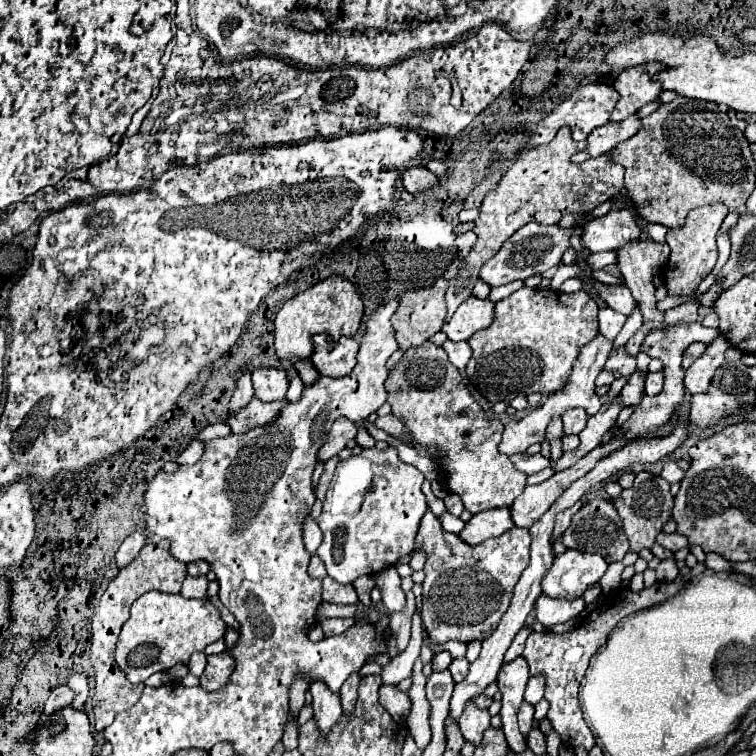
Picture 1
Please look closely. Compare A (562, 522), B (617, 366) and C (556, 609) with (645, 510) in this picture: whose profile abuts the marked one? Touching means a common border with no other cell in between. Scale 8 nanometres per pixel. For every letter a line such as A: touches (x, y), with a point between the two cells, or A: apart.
A: apart
B: apart
C: apart

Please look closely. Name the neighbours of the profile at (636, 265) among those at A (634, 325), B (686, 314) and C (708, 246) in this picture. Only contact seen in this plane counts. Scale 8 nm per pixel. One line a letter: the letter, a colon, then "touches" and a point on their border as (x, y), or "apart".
A: touches (641, 314)
B: touches (664, 319)
C: touches (667, 258)

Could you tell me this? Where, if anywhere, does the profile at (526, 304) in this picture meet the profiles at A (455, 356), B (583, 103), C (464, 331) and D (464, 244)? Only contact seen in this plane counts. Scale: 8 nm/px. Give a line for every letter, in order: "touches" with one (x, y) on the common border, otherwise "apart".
A: touches (472, 354)
B: apart
C: touches (487, 326)
D: apart

